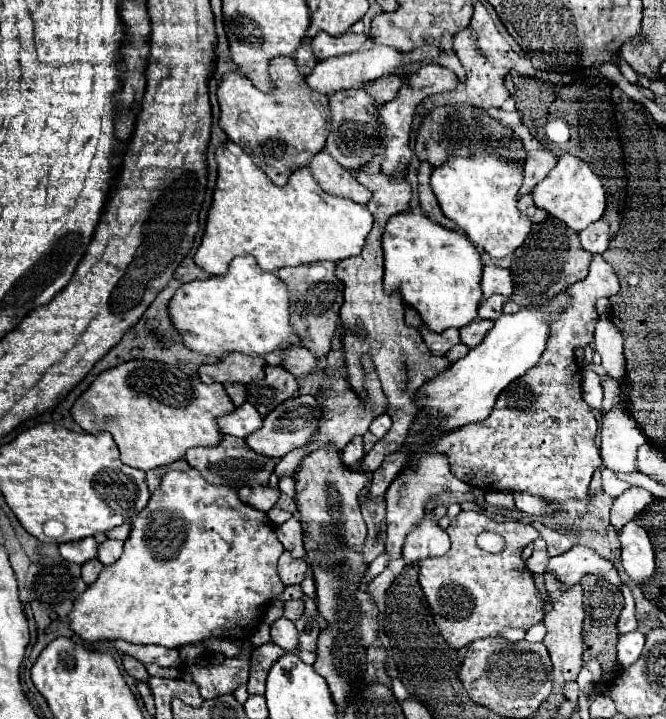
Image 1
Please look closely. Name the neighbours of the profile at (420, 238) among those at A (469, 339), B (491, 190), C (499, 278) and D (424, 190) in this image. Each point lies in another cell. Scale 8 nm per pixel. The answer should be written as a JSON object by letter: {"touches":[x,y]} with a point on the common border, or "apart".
{"A":{"touches":[468,324]},"B":{"touches":[469,238]},"C":{"touches":[479,284]},"D":{"touches":[433,220]}}

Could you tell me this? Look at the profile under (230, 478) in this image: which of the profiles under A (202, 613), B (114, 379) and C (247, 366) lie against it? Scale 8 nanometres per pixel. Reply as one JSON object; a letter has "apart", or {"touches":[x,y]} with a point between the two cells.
{"A":{"touches":[212,482]},"B":{"touches":[202,446]},"C":"apart"}

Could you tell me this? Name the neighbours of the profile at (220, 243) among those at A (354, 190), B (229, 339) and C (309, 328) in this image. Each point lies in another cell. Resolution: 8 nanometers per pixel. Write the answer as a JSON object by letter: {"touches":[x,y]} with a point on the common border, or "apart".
{"A":{"touches":[329,192]},"B":{"touches":[241,255]},"C":{"touches":[306,264]}}

